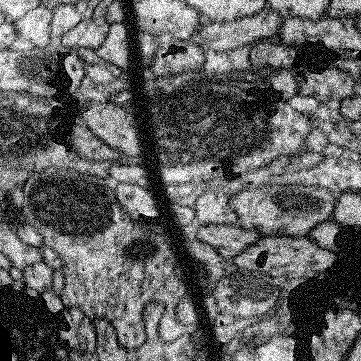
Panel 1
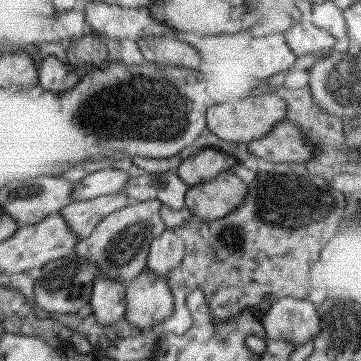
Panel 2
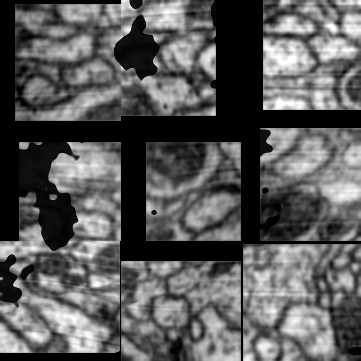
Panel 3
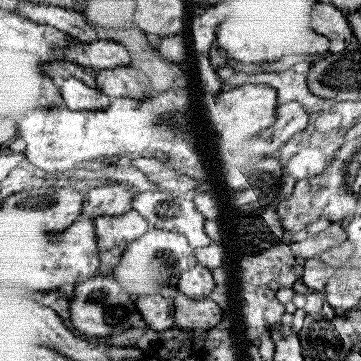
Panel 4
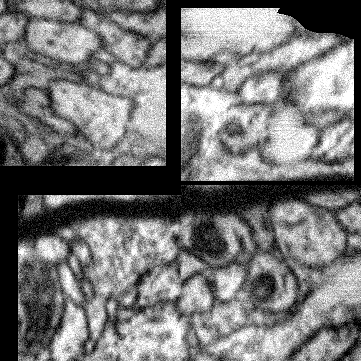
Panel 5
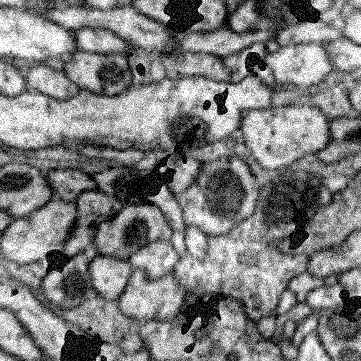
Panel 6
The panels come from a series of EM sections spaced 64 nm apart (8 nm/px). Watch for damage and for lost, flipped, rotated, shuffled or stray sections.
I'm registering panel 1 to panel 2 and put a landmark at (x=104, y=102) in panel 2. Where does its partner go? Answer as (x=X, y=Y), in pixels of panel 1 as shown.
(x=227, y=114)

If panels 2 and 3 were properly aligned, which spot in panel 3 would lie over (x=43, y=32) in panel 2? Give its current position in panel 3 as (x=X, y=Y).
(x=32, y=50)

